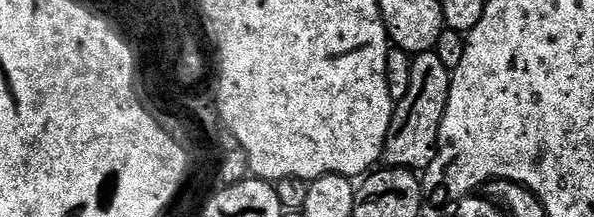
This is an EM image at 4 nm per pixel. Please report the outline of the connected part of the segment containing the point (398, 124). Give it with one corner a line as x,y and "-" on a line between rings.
416,76
411,80
405,99
397,102
395,115
391,118
391,130
382,155
388,166
404,166
417,171
428,162
439,144
439,118
447,106
450,86
450,80
443,78
442,81
439,77

